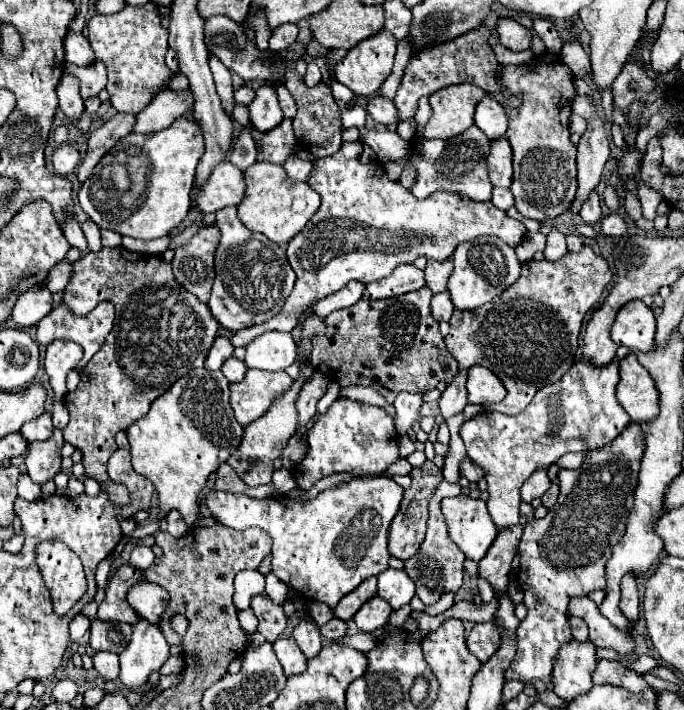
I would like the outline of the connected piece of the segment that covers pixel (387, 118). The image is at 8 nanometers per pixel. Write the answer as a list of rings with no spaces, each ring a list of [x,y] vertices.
[[[375,96],[369,100],[367,104],[367,112],[373,116],[375,122],[379,124],[399,124],[397,122],[397,108],[395,108],[395,102],[389,100],[389,98],[383,98],[383,96]]]

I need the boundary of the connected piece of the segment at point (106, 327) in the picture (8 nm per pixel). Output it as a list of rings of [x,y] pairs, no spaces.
[[[63,302],[61,304],[57,304],[39,324],[37,324],[37,342],[39,344],[51,344],[53,340],[57,340],[57,338],[69,338],[69,340],[73,340],[73,342],[77,342],[77,344],[81,344],[83,348],[85,348],[85,355],[78,363],[77,369],[82,370],[89,360],[91,360],[91,356],[103,346],[103,342],[105,342],[105,336],[111,332],[111,328],[113,328],[113,318],[115,318],[115,308],[113,308],[113,304],[111,302],[101,302],[97,308],[93,308],[89,314],[85,314],[85,316],[75,316]]]

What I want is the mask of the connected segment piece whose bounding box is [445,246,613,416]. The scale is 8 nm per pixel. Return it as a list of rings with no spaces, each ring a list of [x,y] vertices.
[[[585,246],[581,252],[573,254],[567,252],[561,260],[557,262],[535,262],[529,260],[523,264],[519,280],[501,294],[501,298],[495,298],[493,302],[485,304],[483,308],[463,312],[455,310],[451,316],[451,330],[445,336],[447,350],[457,358],[459,368],[471,368],[475,364],[481,364],[489,368],[493,374],[497,374],[507,388],[505,400],[493,404],[495,412],[501,414],[519,414],[521,410],[527,408],[535,392],[551,382],[557,382],[569,366],[575,362],[575,352],[577,352],[577,338],[581,332],[581,324],[585,314],[595,308],[605,292],[605,286],[611,282],[613,274],[607,266],[607,262],[597,256],[591,246]]]

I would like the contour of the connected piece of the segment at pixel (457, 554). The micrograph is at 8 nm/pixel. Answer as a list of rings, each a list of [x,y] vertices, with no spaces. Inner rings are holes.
[[[443,480],[439,484],[437,492],[433,494],[433,498],[429,502],[429,528],[427,528],[425,542],[421,544],[417,554],[405,562],[405,572],[415,582],[417,596],[427,606],[435,604],[447,592],[455,594],[463,584],[463,558],[465,556],[461,554],[461,550],[457,550],[457,546],[453,546],[453,540],[447,534],[447,526],[445,526],[445,520],[443,520],[443,514],[441,514],[441,500],[445,496],[457,496],[457,494],[461,494],[459,484],[449,484],[447,480]]]

